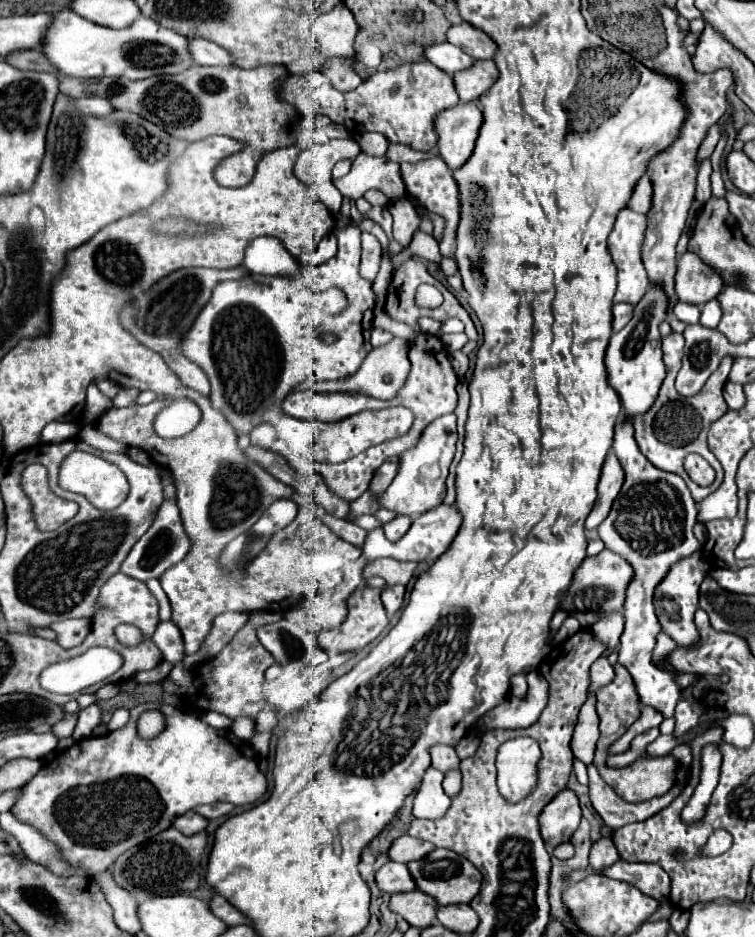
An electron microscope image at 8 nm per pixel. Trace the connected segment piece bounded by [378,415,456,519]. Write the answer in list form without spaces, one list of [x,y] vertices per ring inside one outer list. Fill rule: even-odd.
[[[444,415],[438,417],[438,421],[432,421],[432,425],[424,429],[420,443],[414,449],[402,453],[398,475],[394,477],[392,485],[378,497],[380,507],[416,519],[418,515],[440,505],[446,495],[446,477],[450,461],[454,457],[454,445],[456,445],[456,415]]]

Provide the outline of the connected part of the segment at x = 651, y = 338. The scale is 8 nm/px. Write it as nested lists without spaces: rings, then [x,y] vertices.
[[[650,285],[644,297],[634,305],[634,317],[630,323],[612,335],[610,345],[606,349],[606,367],[610,385],[622,399],[624,415],[636,417],[638,413],[646,413],[658,395],[662,379],[666,377],[664,361],[662,361],[662,335],[660,323],[666,319],[668,297],[662,285]]]

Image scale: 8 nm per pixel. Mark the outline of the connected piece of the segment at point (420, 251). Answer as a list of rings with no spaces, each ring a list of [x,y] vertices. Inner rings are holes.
[[[414,233],[414,239],[410,243],[410,249],[408,249],[414,257],[420,257],[424,261],[430,261],[430,263],[436,263],[440,265],[440,249],[438,249],[438,243],[434,241],[434,237],[430,237],[428,233]]]

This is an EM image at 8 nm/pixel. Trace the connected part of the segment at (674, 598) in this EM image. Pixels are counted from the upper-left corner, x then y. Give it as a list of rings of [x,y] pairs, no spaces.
[[[694,553],[694,557],[686,557],[686,561],[678,561],[678,565],[670,569],[666,581],[662,581],[654,593],[654,607],[662,631],[668,633],[678,643],[678,647],[684,649],[696,649],[700,645],[700,633],[694,625],[694,613],[698,611],[698,591],[704,575],[706,575],[706,563],[702,561],[700,553]]]

